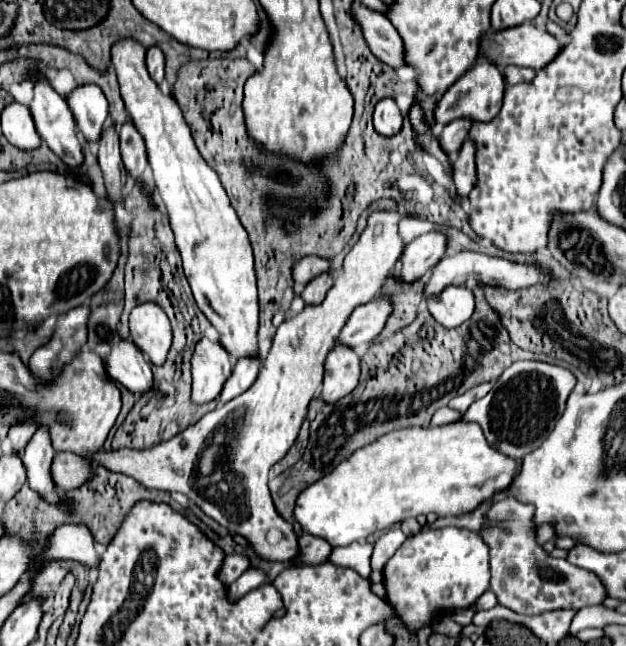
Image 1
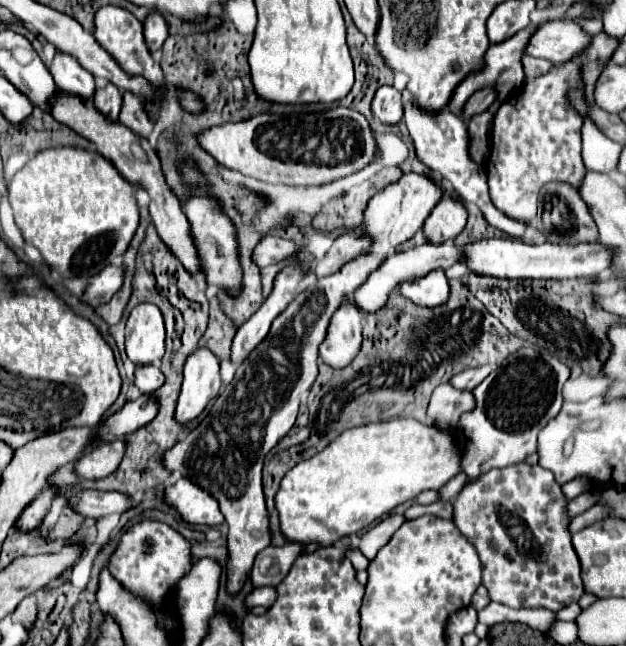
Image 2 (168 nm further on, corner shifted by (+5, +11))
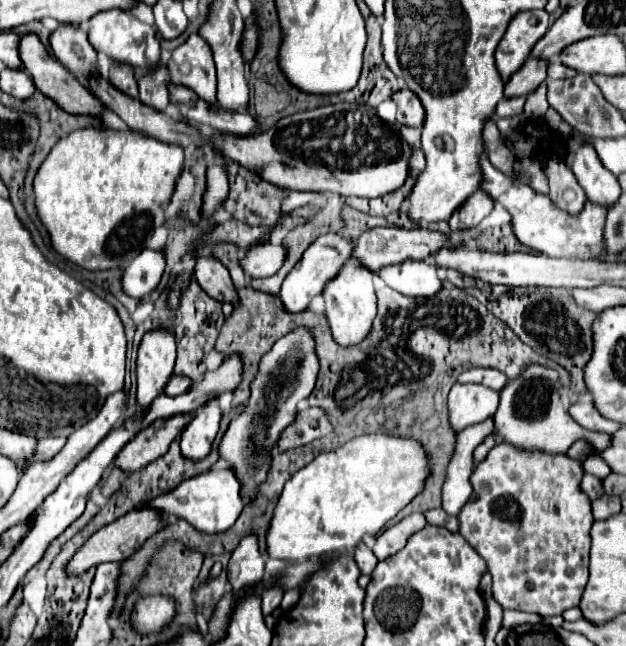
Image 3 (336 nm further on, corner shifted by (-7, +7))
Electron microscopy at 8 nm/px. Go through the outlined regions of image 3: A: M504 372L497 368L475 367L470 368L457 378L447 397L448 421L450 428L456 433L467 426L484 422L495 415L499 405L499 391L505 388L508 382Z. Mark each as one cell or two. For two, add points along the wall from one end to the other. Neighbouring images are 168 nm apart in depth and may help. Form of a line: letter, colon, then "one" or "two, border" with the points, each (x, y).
A: two, border (457, 383), (482, 383), (498, 391)

